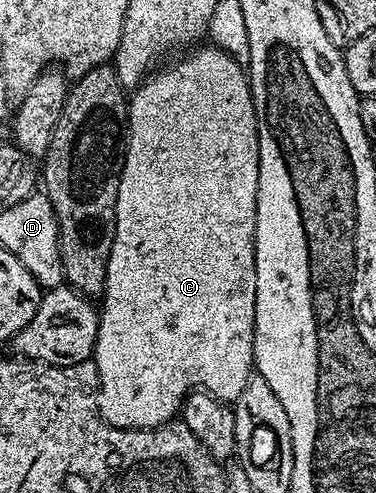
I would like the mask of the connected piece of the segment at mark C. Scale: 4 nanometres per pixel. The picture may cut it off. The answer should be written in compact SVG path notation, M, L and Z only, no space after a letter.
M206 45L206 47L201 47L201 48L200 48L200 47L201 47L201 46L198 46L198 47L197 47L197 48L196 48L196 49L193 49L193 50L197 50L197 49L198 49L198 51L193 51L193 52L191 52L191 53L190 53L190 55L185 55L185 56L183 56L183 57L182 57L182 59L177 59L177 60L175 60L175 61L174 61L174 63L169 63L169 64L167 64L167 65L166 65L166 67L165 67L165 68L163 68L163 67L164 67L164 66L162 66L162 67L161 67L161 68L160 68L160 69L157 69L157 70L154 70L154 71L153 71L153 72L152 72L152 73L150 73L150 74L148 74L148 75L146 75L146 76L145 76L145 78L144 78L144 80L143 80L143 81L142 81L142 82L140 82L140 83L138 83L138 84L137 84L137 86L136 86L136 87L134 87L134 88L132 88L132 91L131 91L131 94L130 94L130 95L129 95L129 96L128 96L128 99L127 99L127 142L126 142L126 143L125 143L125 144L124 144L124 147L123 147L123 158L122 158L122 160L121 160L121 176L120 176L120 177L119 177L119 197L118 197L118 198L117 198L117 204L116 204L116 205L115 205L115 237L114 237L114 238L113 238L113 244L112 244L112 245L111 245L111 257L110 257L110 258L109 258L109 260L108 260L108 261L107 261L107 277L106 277L106 278L105 278L105 290L104 290L104 292L103 292L103 298L102 298L102 299L101 299L101 300L100 300L100 302L101 302L101 301L102 301L102 303L99 303L99 333L98 333L98 334L97 334L97 347L96 347L96 348L95 348L95 350L93 350L93 359L94 359L94 360L95 360L95 366L96 366L96 369L97 369L97 378L96 378L96 382L97 382L97 383L98 383L98 384L99 384L99 387L100 387L100 383L101 383L101 408L99 408L99 414L100 414L100 416L101 416L101 418L102 418L102 419L104 419L104 420L105 420L105 422L107 422L107 423L110 423L110 424L111 424L111 425L112 425L112 427L120 427L120 428L122 428L122 429L152 429L152 428L154 428L154 427L161 427L161 426L162 426L162 425L164 425L164 423L168 423L168 422L170 422L170 420L172 420L172 419L173 419L173 418L174 418L174 416L176 416L176 415L177 415L177 414L178 414L178 412L180 412L180 409L181 409L181 404L182 404L182 402L183 402L183 400L184 400L184 398L185 398L185 396L186 396L186 395L188 395L188 394L189 394L189 392L190 392L190 391L192 391L192 390L194 390L194 389L200 389L200 390L202 390L202 391L207 391L207 392L209 392L209 394L210 394L210 395L213 395L213 396L215 396L215 398L216 398L216 399L223 399L223 400L226 400L226 401L237 401L237 400L240 400L240 398L241 398L241 394L242 394L242 393L243 393L243 389L244 389L244 388L245 388L245 386L246 386L246 385L247 385L247 381L248 381L248 380L249 380L249 376L250 376L250 375L252 375L252 374L254 374L254 371L255 371L255 364L254 364L254 361L253 361L253 326L254 326L254 325L255 325L255 221L256 221L256 220L257 220L257 190L258 190L258 189L259 189L259 133L258 133L258 132L257 132L257 118L256 118L256 117L255 117L255 105L254 105L254 104L253 104L253 98L252 98L252 97L251 97L251 89L250 89L250 88L249 88L249 76L248 76L248 74L247 74L247 71L246 71L246 68L245 68L245 67L244 67L244 66L242 66L242 64L240 64L240 63L238 63L238 62L237 62L237 60L235 60L235 59L232 59L232 57L231 57L231 56L229 56L229 54L227 54L227 52L225 52L225 51L221 51L221 50L220 50L220 49L218 49L218 47L214 47L214 46L212 46L212 45Z

